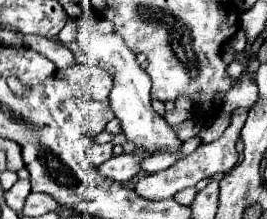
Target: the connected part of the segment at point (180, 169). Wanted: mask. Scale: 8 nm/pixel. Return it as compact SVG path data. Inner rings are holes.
M238 108L232 112L232 120L230 120L230 126L226 128L226 132L212 144L200 144L192 154L188 154L186 158L178 160L176 164L172 164L170 168L162 170L162 172L156 172L156 174L150 174L150 176L144 176L142 180L136 182L136 192L146 198L146 200L168 200L168 198L174 198L176 192L184 190L184 188L192 188L196 186L200 180L204 178L210 178L214 174L224 174L228 170L232 170L238 162L238 152L236 152L236 140L240 136L240 130L244 126L244 120L246 120L246 114L248 114L248 108Z

